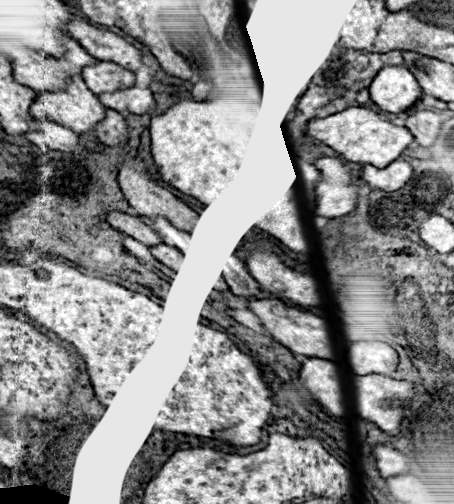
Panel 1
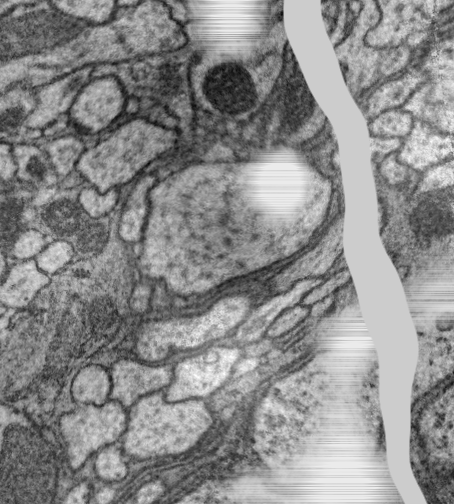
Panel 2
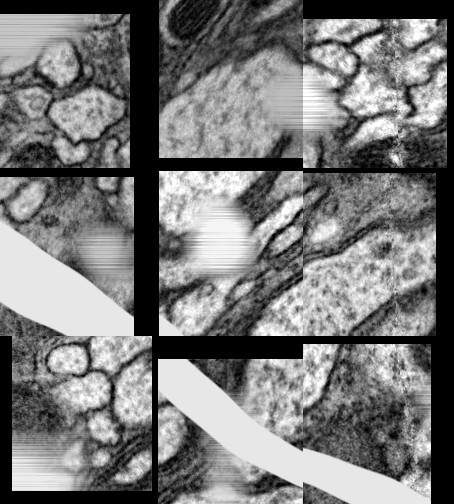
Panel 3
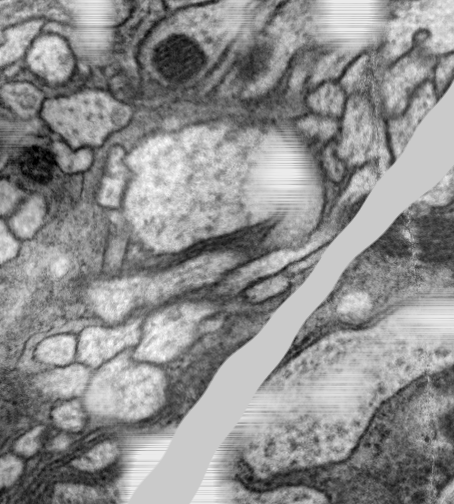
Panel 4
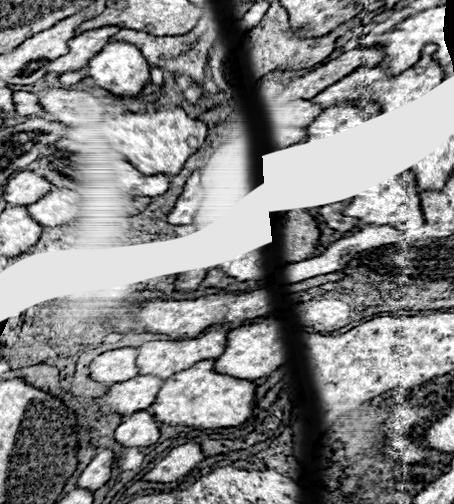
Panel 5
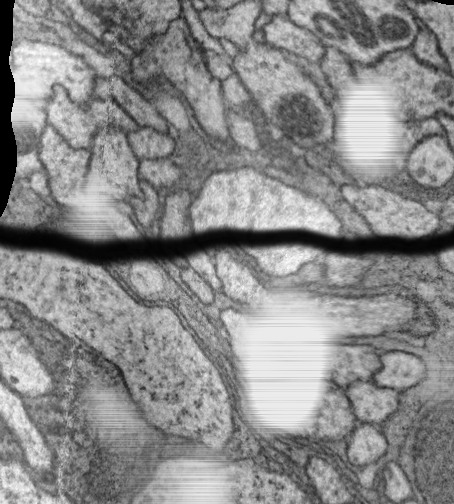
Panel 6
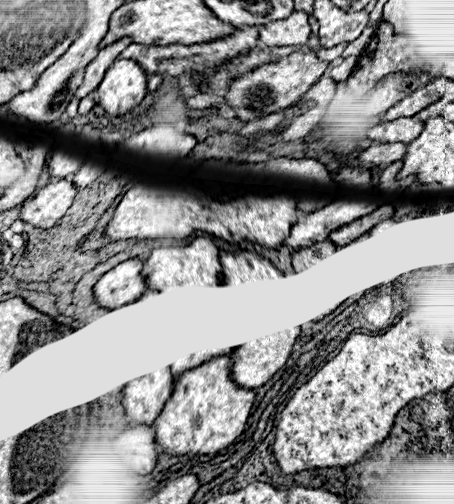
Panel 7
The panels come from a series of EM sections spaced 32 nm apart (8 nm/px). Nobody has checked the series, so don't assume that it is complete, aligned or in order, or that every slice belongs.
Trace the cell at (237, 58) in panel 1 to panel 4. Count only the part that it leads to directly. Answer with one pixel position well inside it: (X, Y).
(185, 47)

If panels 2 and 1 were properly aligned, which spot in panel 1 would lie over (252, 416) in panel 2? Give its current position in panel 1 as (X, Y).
(256, 371)

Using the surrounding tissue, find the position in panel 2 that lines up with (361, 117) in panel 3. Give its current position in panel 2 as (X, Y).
(421, 168)

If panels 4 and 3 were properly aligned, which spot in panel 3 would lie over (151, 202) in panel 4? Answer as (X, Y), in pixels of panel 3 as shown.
(171, 179)

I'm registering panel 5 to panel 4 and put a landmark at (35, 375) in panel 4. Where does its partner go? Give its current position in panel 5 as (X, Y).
(89, 398)

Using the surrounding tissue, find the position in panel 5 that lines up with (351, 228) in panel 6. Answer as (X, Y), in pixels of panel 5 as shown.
(198, 167)

